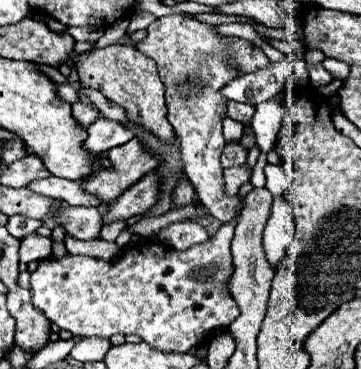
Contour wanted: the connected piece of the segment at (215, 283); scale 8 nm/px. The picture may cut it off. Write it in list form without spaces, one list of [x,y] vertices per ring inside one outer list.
[[[235,222],[223,224],[223,226],[217,230],[217,234],[211,236],[207,242],[195,244],[193,248],[183,250],[183,252],[181,252],[181,250],[175,250],[175,248],[169,248],[169,246],[157,242],[155,238],[147,238],[147,240],[135,244],[135,246],[125,248],[115,260],[101,260],[101,258],[91,258],[91,256],[71,256],[71,254],[65,254],[65,256],[61,256],[61,258],[49,256],[49,258],[41,260],[41,262],[39,262],[39,268],[31,274],[33,304],[35,304],[37,310],[41,310],[41,312],[45,314],[45,318],[47,318],[49,322],[57,324],[57,326],[63,328],[63,330],[69,330],[73,336],[81,336],[81,338],[85,338],[85,336],[111,338],[113,334],[123,334],[123,336],[127,336],[127,334],[137,334],[143,342],[151,344],[151,346],[157,348],[157,350],[165,350],[165,352],[169,352],[169,350],[173,350],[173,352],[189,352],[191,348],[199,346],[201,338],[211,336],[211,332],[215,332],[215,330],[229,328],[229,324],[239,316],[239,308],[237,308],[233,296],[227,292],[227,280],[231,280],[233,268],[235,268],[235,266],[233,266],[233,260],[231,260],[231,250],[229,250],[231,238],[233,238],[233,230],[235,230]]]

